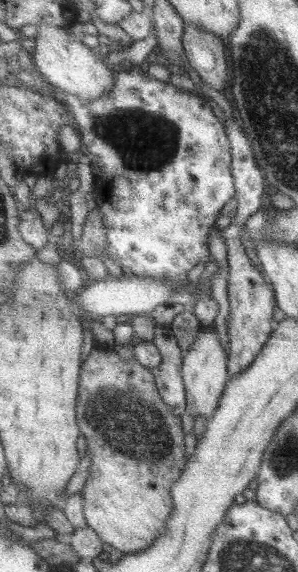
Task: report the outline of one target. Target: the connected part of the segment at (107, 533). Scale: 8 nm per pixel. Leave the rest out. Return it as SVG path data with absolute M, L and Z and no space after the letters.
M102 344L93 348L82 372L78 422L82 427L82 434L87 435L90 440L89 453L94 459L92 474L81 496L85 500L89 524L101 538L126 554L139 554L150 549L170 529L168 522L176 507L174 486L184 477L189 459L185 455L187 444L183 420L171 410L162 392L157 389L153 369L145 366L134 355L131 361L123 360L116 351L117 346L116 344L113 349L106 349Z

